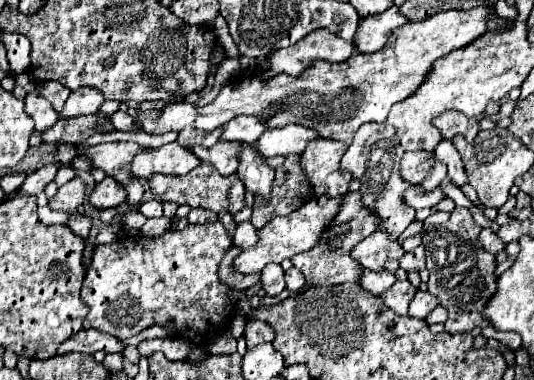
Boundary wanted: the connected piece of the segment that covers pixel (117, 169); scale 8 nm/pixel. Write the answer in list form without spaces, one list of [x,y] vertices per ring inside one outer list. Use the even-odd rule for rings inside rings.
[[[111,142],[89,146],[79,154],[83,160],[91,160],[91,168],[101,168],[107,176],[117,180],[127,192],[127,204],[131,208],[139,208],[143,198],[143,188],[135,188],[135,176],[129,170],[129,162],[133,154],[145,150],[135,142]]]

